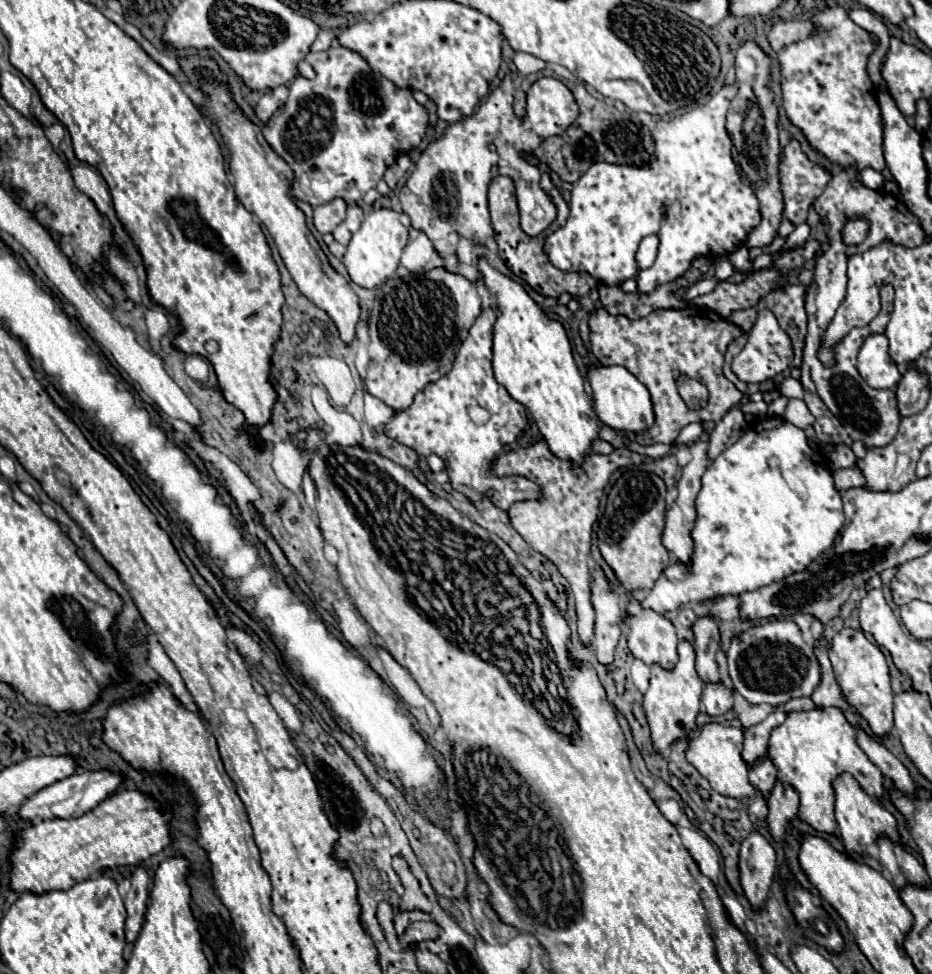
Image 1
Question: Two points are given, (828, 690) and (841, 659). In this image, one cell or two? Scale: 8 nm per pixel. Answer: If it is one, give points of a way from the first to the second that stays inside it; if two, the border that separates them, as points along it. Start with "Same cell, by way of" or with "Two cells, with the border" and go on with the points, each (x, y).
Two cells, with the border (829, 642), (829, 659), (832, 663), (832, 668), (836, 680), (840, 685), (843, 697), (847, 700), (847, 703), (851, 705), (852, 710)

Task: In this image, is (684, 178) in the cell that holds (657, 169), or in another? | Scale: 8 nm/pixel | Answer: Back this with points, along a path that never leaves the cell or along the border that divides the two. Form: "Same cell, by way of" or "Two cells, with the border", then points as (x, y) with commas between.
Same cell, by way of (671, 173)

